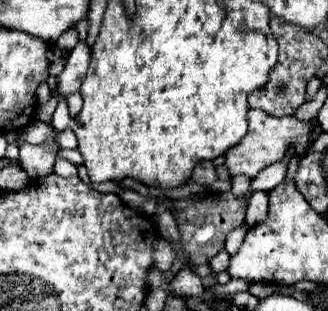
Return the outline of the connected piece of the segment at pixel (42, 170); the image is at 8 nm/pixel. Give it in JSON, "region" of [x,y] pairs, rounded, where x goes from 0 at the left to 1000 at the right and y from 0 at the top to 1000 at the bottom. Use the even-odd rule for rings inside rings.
{"region":[[[131,460],[128,466],[67,463],[58,469],[58,518],[67,543],[98,576],[128,576],[165,556],[165,518],[171,518],[171,460]]]}

